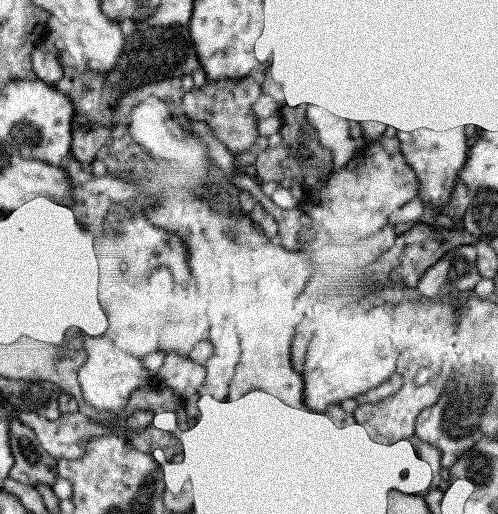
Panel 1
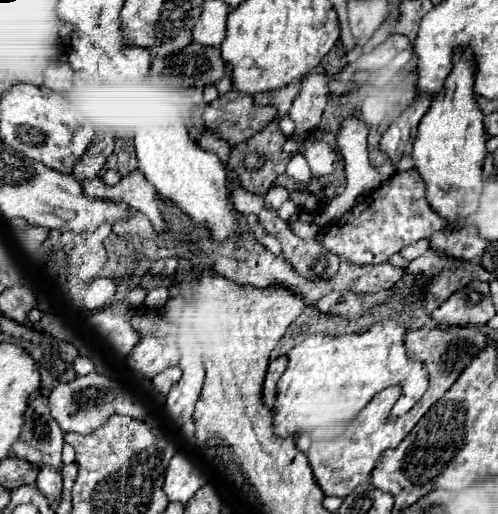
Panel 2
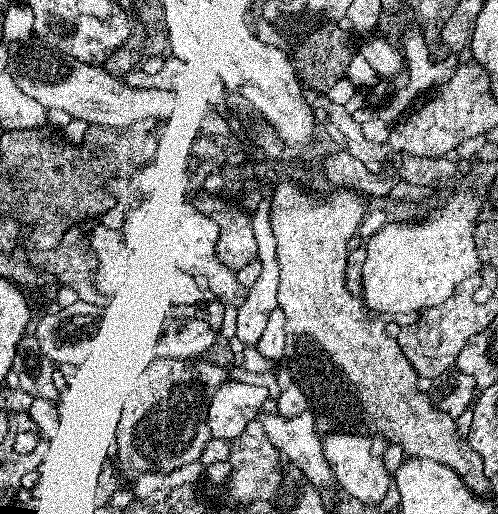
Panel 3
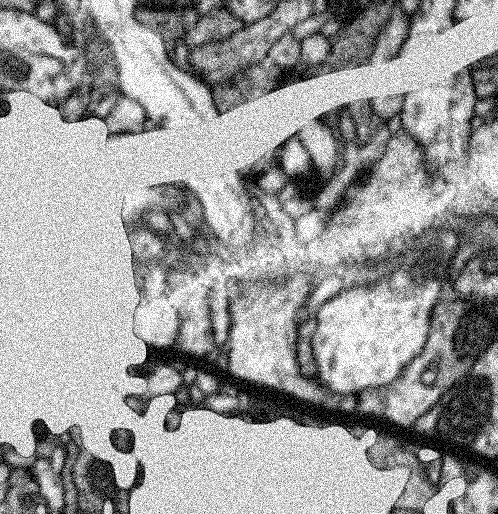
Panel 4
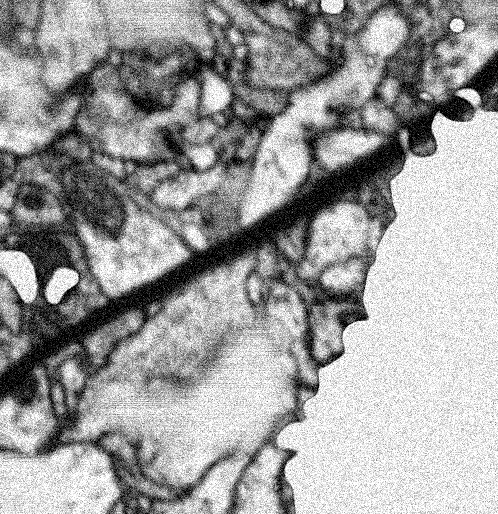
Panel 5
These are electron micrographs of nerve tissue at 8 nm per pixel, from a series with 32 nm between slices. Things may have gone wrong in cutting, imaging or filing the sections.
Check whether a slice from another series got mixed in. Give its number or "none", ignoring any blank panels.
none

